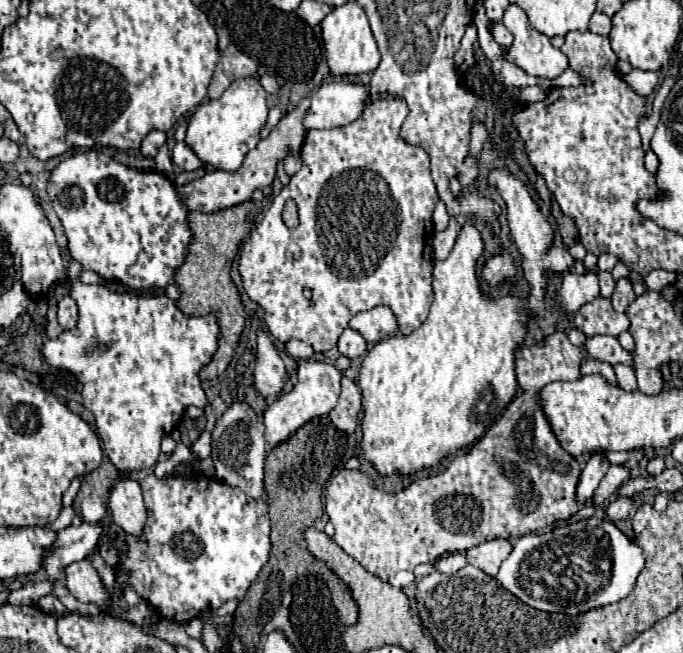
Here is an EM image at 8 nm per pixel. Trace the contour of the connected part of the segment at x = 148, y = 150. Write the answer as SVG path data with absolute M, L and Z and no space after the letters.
M152 131L152 133L142 141L140 151L142 151L144 157L156 157L158 149L160 149L164 143L166 143L166 133L164 133L164 131Z

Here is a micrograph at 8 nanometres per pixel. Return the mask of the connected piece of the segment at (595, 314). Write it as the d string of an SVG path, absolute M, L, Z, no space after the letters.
M596 297L592 303L586 303L574 317L576 329L580 329L586 337L592 335L620 335L628 329L630 321L624 313L612 311L610 297Z

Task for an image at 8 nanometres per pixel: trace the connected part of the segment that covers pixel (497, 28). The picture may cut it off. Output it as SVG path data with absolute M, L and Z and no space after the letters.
M494 23L492 35L494 35L496 43L500 43L502 47L510 47L510 45L512 45L512 33L510 33L502 23Z

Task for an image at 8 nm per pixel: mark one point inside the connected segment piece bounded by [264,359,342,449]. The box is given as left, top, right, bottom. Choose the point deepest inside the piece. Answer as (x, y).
(316, 393)

